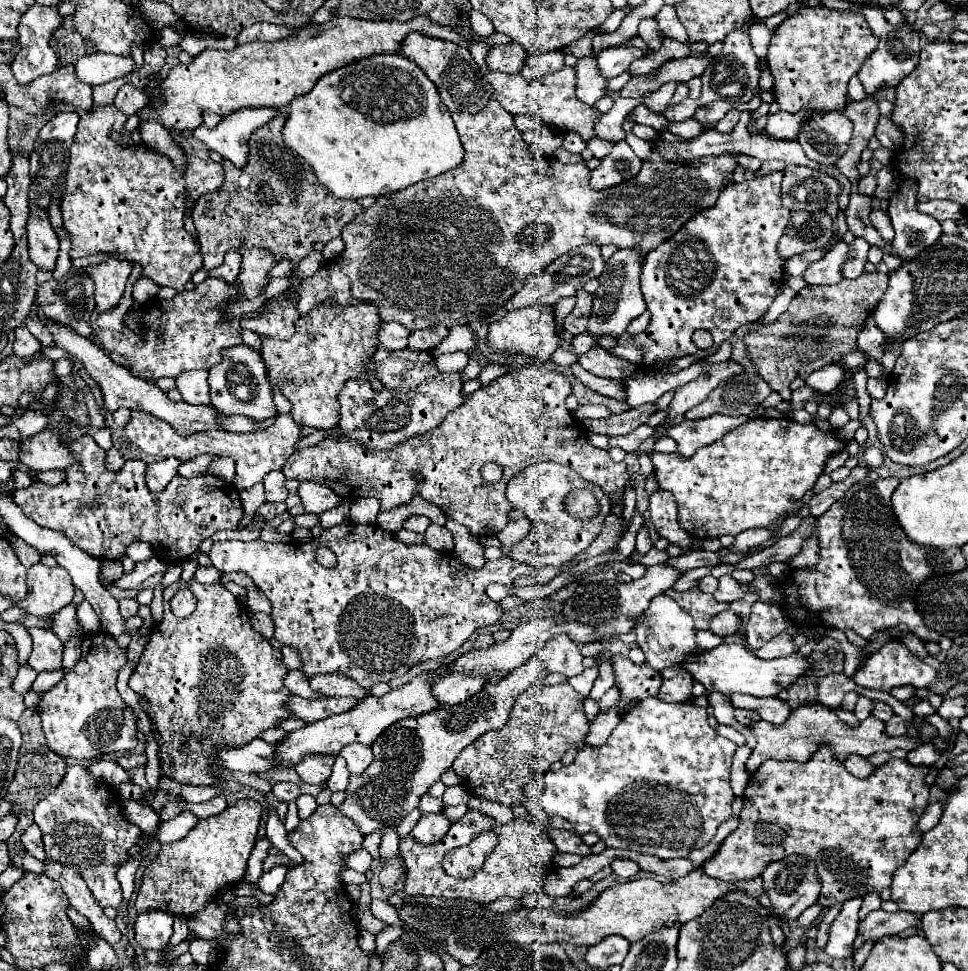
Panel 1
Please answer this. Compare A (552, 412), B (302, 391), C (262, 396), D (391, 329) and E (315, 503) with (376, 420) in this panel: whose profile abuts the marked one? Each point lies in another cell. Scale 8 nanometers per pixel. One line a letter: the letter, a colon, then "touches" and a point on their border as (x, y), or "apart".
A: touches (404, 441)
B: touches (344, 385)
C: apart
D: touches (391, 350)
E: apart

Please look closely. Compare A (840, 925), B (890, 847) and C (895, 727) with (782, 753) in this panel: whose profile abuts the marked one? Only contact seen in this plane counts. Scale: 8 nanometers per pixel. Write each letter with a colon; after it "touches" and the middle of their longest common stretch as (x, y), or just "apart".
A: apart
B: touches (800, 761)
C: touches (893, 736)

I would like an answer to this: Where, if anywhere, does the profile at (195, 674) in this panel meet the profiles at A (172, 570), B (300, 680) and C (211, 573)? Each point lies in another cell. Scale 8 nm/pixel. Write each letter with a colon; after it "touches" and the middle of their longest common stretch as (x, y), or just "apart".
A: touches (171, 583)
B: touches (285, 684)
C: touches (204, 582)

